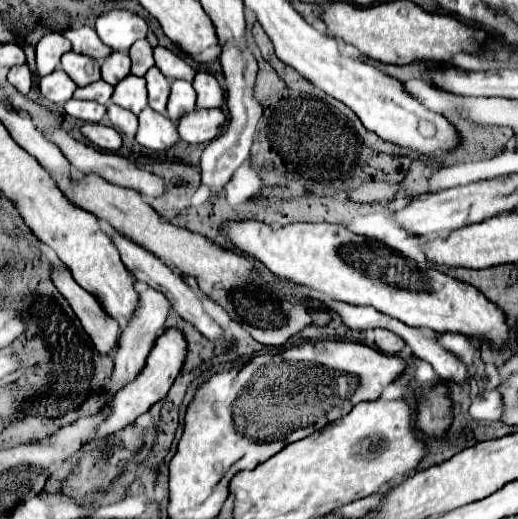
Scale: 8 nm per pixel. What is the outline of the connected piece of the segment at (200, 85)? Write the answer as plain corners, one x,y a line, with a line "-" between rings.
199,72
195,76
193,88
197,92
197,108
221,108
223,106
223,90
215,76
207,72

